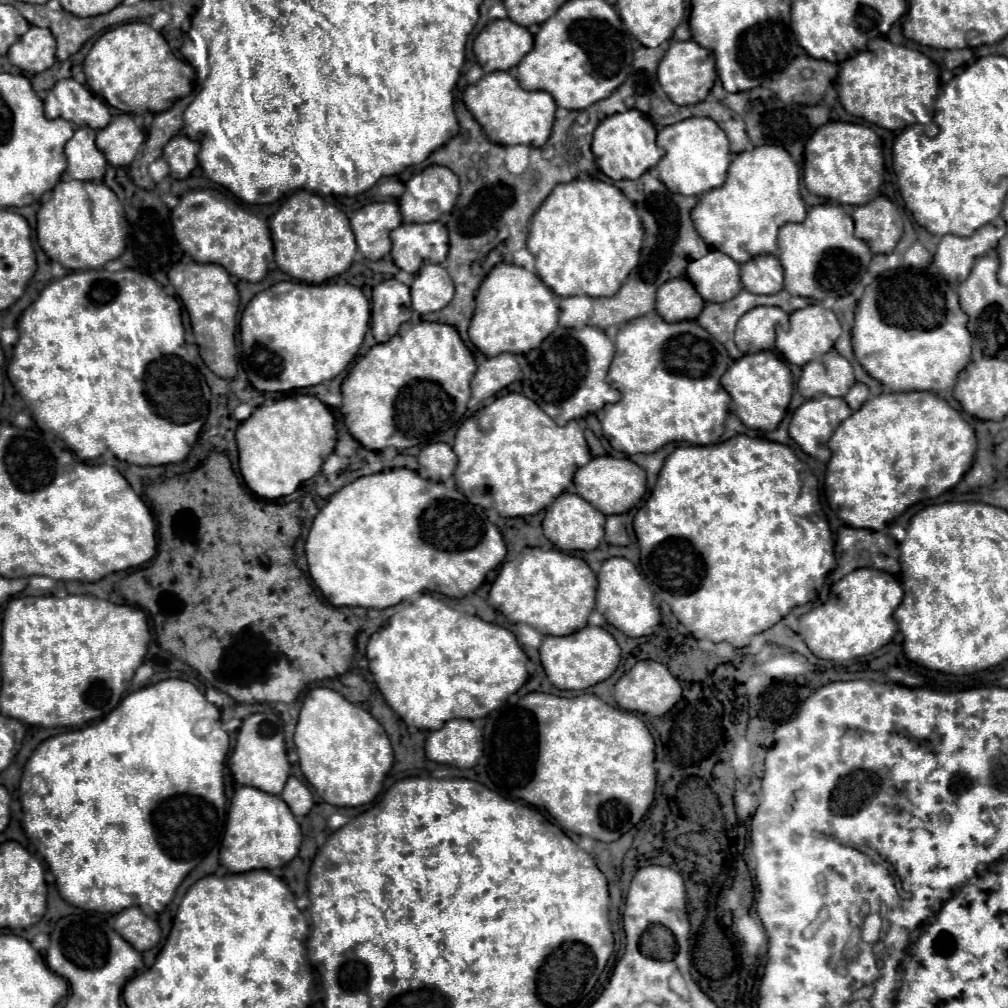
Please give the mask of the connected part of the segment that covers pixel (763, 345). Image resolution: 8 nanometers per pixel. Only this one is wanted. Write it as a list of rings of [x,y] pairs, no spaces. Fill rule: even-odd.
[[[756,306],[746,312],[736,326],[736,346],[744,354],[772,350],[776,342],[776,328],[786,328],[788,314],[780,308]]]

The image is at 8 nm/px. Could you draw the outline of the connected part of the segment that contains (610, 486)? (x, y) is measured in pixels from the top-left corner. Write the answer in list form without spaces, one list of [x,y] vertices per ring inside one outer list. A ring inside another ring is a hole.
[[[598,456],[598,458],[592,458],[586,466],[576,470],[574,486],[576,486],[576,494],[588,500],[602,514],[606,516],[624,514],[642,500],[646,492],[646,472],[628,458]]]

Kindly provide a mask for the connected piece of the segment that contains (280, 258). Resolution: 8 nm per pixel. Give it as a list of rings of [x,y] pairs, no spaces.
[[[298,190],[294,192],[270,220],[274,254],[278,268],[308,284],[322,284],[346,272],[356,254],[356,240],[350,230],[348,216],[332,204],[326,204],[318,194]]]

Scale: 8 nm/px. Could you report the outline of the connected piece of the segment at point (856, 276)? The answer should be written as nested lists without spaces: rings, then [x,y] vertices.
[[[838,204],[812,206],[804,222],[784,224],[778,232],[778,246],[784,268],[784,288],[792,296],[814,300],[850,294],[872,260],[872,252],[864,240],[854,238],[852,218]]]

